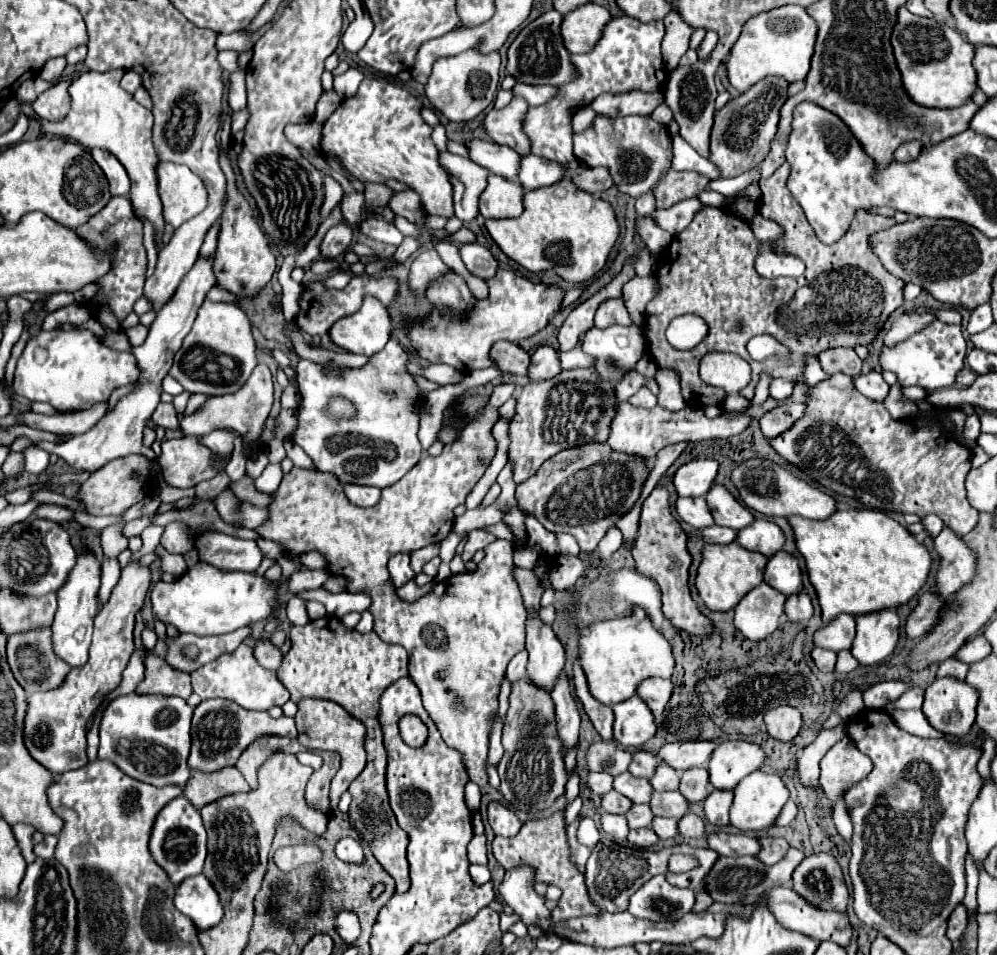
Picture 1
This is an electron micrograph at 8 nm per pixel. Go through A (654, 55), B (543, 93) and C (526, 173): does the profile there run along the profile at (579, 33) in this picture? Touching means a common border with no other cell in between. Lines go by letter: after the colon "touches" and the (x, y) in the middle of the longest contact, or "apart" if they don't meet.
A: touches (595, 42)
B: apart
C: apart

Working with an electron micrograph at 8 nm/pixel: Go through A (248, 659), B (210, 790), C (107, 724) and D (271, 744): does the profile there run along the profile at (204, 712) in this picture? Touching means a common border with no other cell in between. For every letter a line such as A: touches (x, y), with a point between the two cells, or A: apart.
A: touches (235, 703)
B: touches (215, 770)
C: touches (190, 742)
D: touches (260, 737)

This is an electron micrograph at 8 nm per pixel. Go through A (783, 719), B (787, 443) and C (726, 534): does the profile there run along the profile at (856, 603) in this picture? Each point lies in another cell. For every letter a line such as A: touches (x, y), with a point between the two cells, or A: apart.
A: apart
B: touches (875, 508)
C: apart

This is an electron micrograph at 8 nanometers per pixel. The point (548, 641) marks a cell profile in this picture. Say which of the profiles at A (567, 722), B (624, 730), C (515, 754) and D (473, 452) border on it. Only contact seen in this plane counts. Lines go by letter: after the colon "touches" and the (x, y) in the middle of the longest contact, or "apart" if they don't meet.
A: touches (556, 683)
B: apart
C: touches (538, 687)
D: touches (525, 632)

